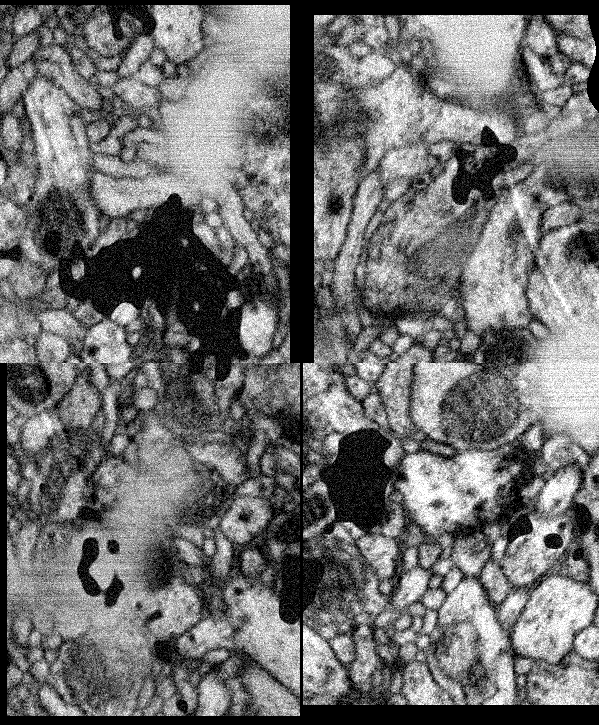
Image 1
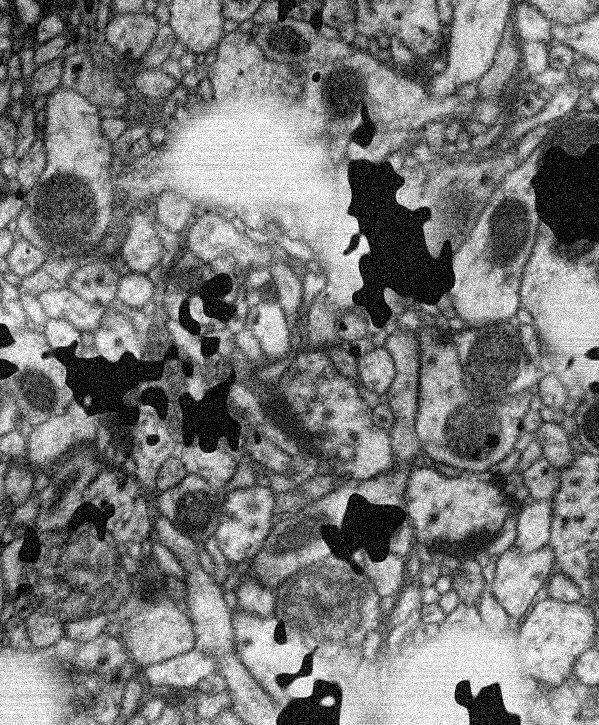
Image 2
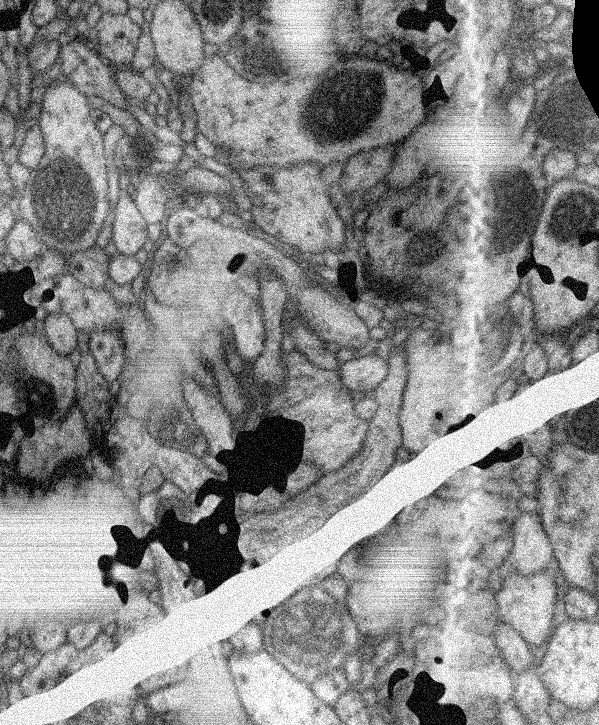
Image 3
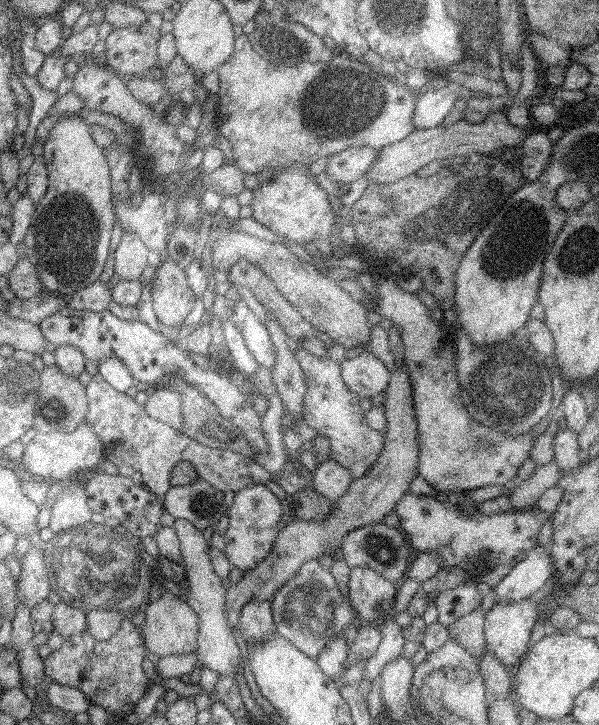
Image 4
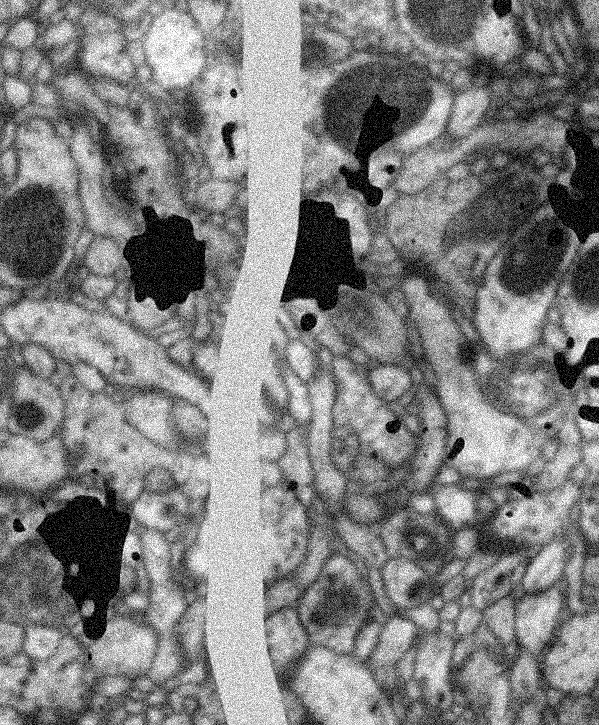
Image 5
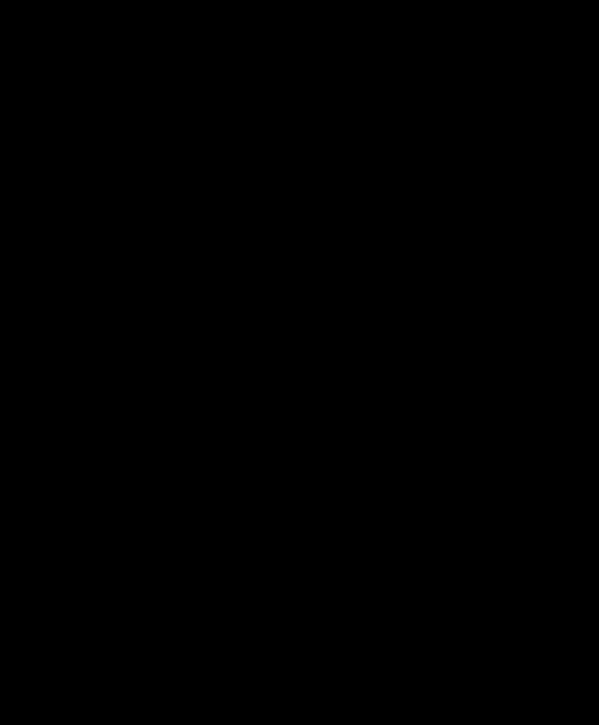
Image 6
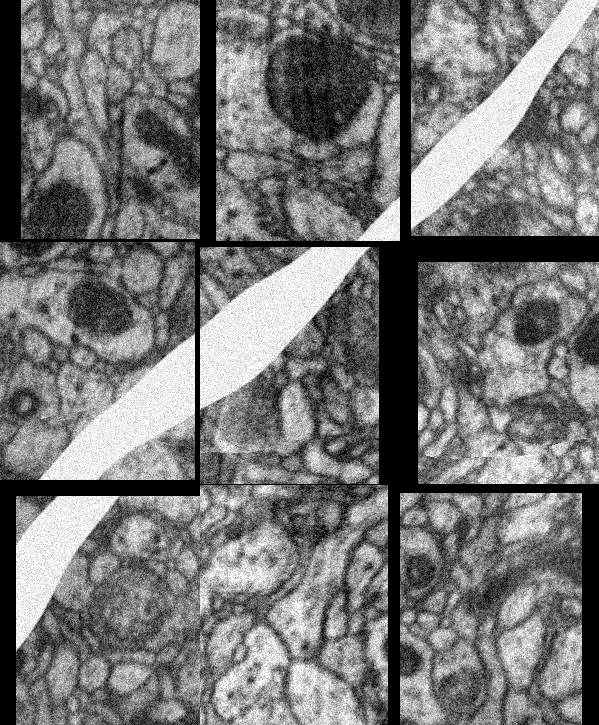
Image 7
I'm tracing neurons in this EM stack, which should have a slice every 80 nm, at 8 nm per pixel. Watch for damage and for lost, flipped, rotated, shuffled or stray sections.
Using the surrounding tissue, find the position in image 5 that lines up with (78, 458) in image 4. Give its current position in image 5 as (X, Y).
(50, 462)

